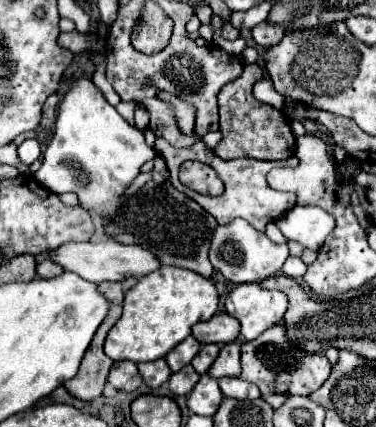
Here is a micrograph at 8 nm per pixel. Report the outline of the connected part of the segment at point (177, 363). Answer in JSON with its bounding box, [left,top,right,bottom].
[166,335,200,373]

